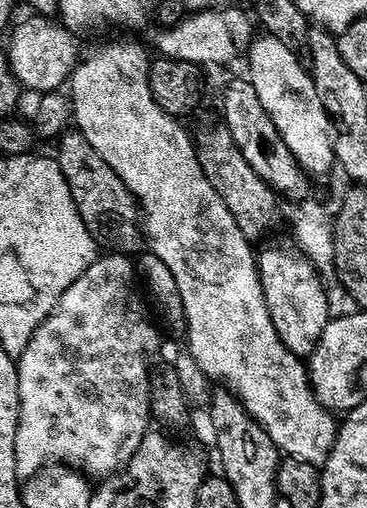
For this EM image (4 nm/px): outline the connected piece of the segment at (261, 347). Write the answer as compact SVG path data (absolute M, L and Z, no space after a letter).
M107 42L82 55L69 77L69 97L74 125L97 148L97 156L125 180L141 211L141 229L148 251L160 258L173 278L181 296L187 351L212 381L219 380L236 395L244 408L263 426L273 444L288 458L300 458L322 467L337 433L337 418L315 398L306 365L300 355L285 348L273 328L269 308L259 279L257 254L237 228L233 212L225 208L219 193L209 184L195 155L190 133L183 131L178 117L166 114L157 104L149 84L149 57L135 42Z

